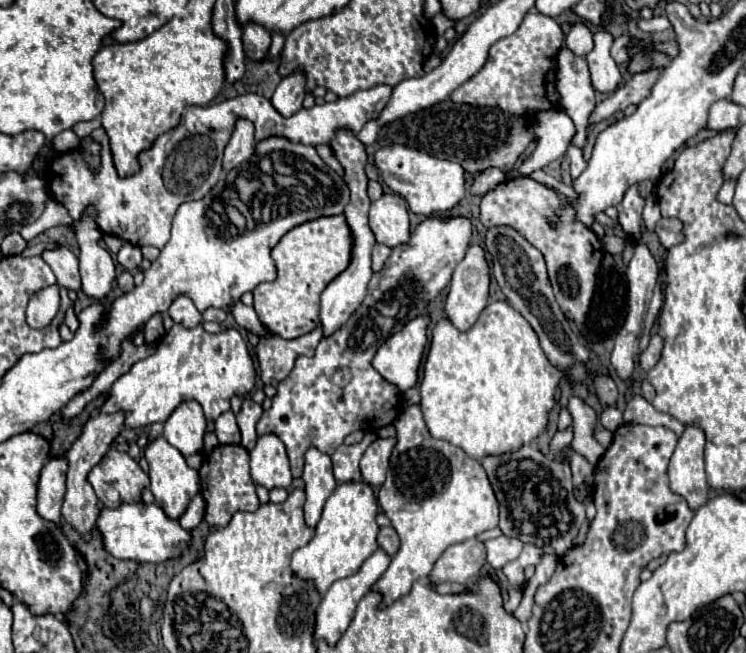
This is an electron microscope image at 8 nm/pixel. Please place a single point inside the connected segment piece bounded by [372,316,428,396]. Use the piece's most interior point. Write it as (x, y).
(397, 360)

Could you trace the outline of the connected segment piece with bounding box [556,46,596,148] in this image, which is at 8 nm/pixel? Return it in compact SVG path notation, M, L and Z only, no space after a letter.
M566 46L558 54L558 74L556 86L562 96L562 110L568 112L572 122L576 124L576 136L572 144L582 148L586 144L586 130L588 130L588 116L594 110L594 88L590 82L588 64L582 56L576 56Z

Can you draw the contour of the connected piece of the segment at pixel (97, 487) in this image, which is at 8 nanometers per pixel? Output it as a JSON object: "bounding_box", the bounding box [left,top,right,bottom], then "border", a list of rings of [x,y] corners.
{"bounding_box":[88,448,150,508],"border":[[[114,448],[90,470],[88,482],[106,508],[116,508],[122,502],[140,502],[142,490],[150,486],[150,478],[138,462]]]}

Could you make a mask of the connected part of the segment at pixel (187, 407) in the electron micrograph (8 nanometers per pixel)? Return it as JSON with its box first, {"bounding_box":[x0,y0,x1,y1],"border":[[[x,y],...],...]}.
{"bounding_box":[164,400,206,458],"border":[[[196,400],[182,402],[164,422],[164,438],[174,448],[178,448],[186,458],[202,450],[204,432],[206,432],[206,418],[202,406]]]}

